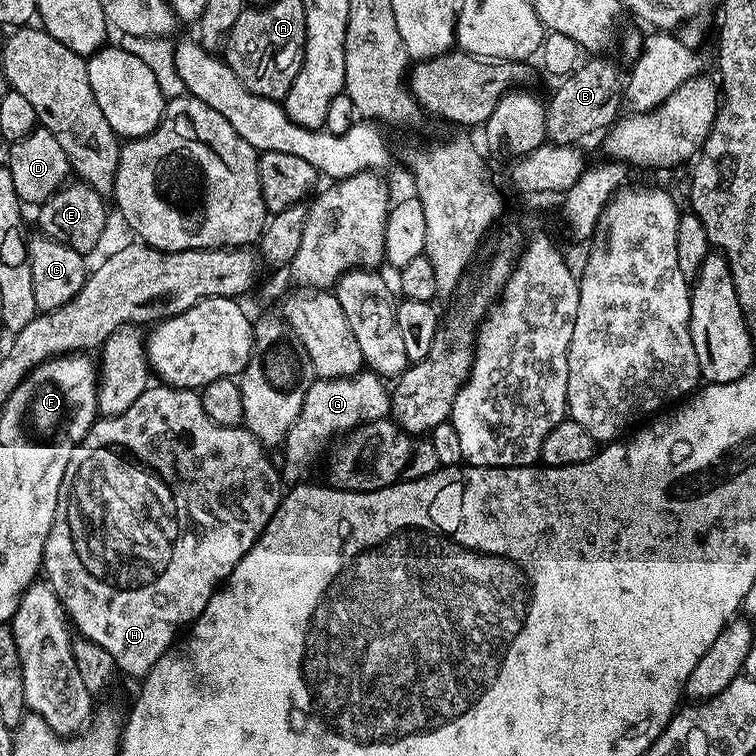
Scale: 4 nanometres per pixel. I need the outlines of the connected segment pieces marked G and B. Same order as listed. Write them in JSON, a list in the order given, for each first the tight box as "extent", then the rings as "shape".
[{"extent":[282,370,392,482],"shape":[[[361,370],[353,374],[353,376],[339,376],[337,380],[313,379],[306,390],[306,398],[302,402],[302,410],[298,414],[294,426],[290,426],[290,430],[286,434],[282,445],[282,451],[284,451],[284,468],[282,464],[283,475],[287,477],[287,479],[289,476],[292,482],[307,477],[304,475],[307,474],[308,467],[323,454],[324,447],[326,447],[328,443],[331,445],[333,441],[337,439],[335,436],[338,435],[339,432],[341,432],[341,434],[347,434],[351,432],[353,428],[360,427],[361,424],[368,424],[372,420],[383,420],[389,415],[391,407],[392,398],[389,385],[371,370]]]},{"extent":[546,58,622,145],"shape":[[[588,58],[575,71],[559,81],[552,101],[547,101],[546,114],[547,139],[553,144],[575,145],[576,140],[588,136],[591,132],[607,130],[616,123],[622,109],[622,72],[612,60]]]}]

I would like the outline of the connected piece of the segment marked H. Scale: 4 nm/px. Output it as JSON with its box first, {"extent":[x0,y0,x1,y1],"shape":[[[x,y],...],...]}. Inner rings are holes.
{"extent":[42,386,282,678],"shape":[[[149,386],[130,410],[97,419],[86,438],[76,444],[76,449],[70,454],[70,462],[66,462],[66,474],[58,490],[58,506],[46,538],[42,572],[46,582],[56,591],[75,631],[83,639],[102,646],[102,650],[114,658],[121,673],[137,678],[147,676],[158,658],[166,655],[181,633],[204,613],[206,602],[210,602],[212,595],[227,581],[236,563],[255,546],[256,539],[266,530],[282,499],[281,473],[267,455],[271,456],[264,445],[248,433],[247,428],[227,428],[210,422],[210,418],[206,418],[206,410],[202,410],[199,391],[167,386]]]}

